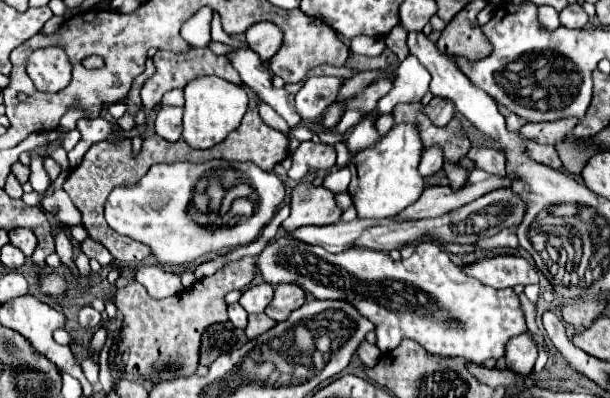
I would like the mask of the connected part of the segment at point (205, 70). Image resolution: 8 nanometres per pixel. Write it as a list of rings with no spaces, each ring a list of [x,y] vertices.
[[[190,48],[188,52],[156,52],[154,54],[154,66],[156,66],[154,76],[150,76],[140,90],[142,104],[148,106],[148,108],[154,106],[154,104],[160,104],[164,92],[168,92],[172,88],[184,88],[188,80],[194,80],[194,78],[204,76],[204,74],[222,76],[224,80],[228,80],[232,84],[242,84],[242,80],[238,78],[238,72],[230,66],[228,58],[226,56],[216,56],[208,48]]]

